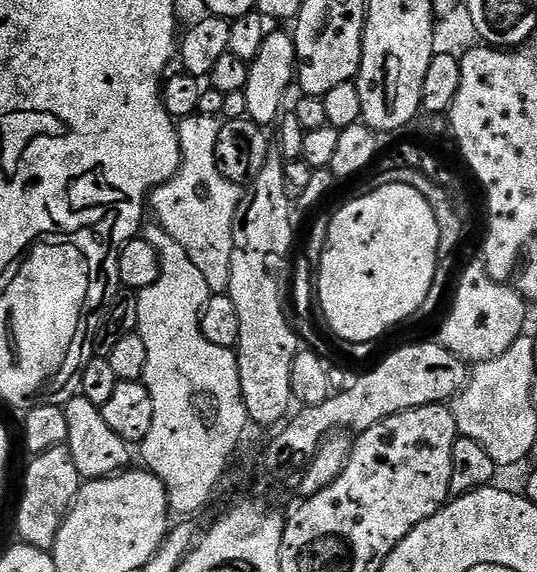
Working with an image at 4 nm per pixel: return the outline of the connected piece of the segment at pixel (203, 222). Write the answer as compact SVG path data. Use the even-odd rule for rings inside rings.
M187 116L185 120L177 121L176 127L182 164L172 179L150 193L148 208L152 216L154 212L158 219L155 221L161 228L188 250L188 258L192 258L200 274L204 274L204 282L208 282L211 293L226 294L230 291L232 278L232 226L243 189L228 182L216 166L216 138L220 124L215 117Z

